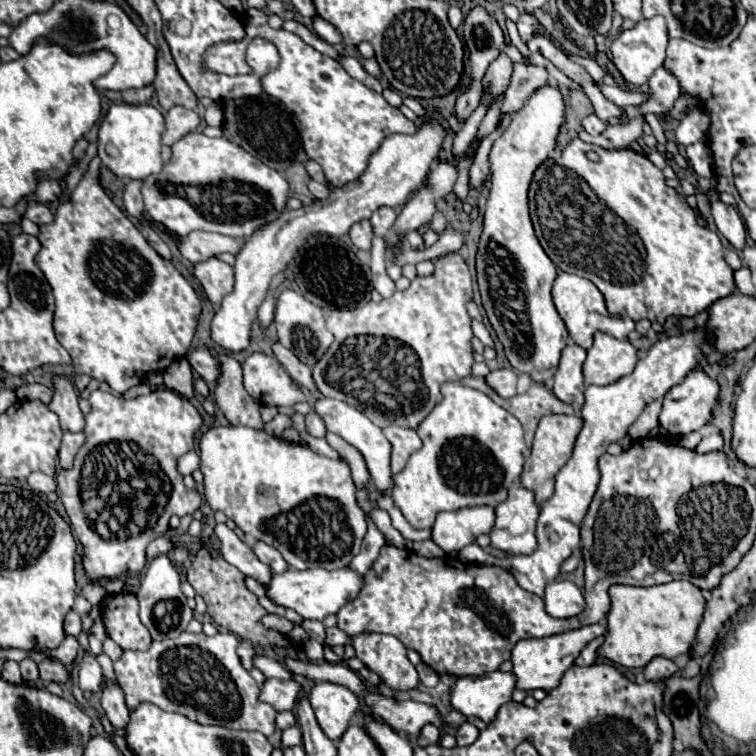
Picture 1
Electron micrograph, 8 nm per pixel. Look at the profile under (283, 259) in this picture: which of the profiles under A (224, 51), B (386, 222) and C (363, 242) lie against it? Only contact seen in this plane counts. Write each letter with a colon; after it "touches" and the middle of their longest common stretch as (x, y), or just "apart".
A: touches (373, 153)
B: touches (382, 205)
C: touches (355, 223)

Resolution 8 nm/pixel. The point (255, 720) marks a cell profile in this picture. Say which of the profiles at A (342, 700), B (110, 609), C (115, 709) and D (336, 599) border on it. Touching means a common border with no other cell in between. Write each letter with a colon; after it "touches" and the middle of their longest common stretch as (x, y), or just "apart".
A: apart
B: touches (139, 650)
C: touches (123, 696)
D: apart

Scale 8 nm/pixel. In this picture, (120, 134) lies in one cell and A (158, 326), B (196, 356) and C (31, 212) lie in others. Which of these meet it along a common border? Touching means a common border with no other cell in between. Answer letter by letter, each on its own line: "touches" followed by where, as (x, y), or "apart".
A: touches (100, 160)
B: apart
C: apart

